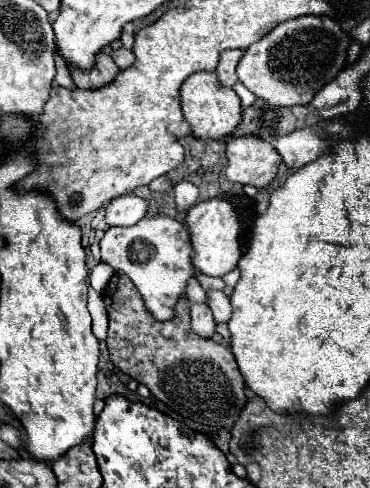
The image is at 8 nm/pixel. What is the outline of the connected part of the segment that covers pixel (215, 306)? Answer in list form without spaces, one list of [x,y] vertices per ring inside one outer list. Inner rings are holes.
[[[207,289],[207,305],[213,311],[213,317],[217,323],[227,323],[229,321],[229,313],[231,313],[231,303],[229,297],[219,291],[219,289]]]

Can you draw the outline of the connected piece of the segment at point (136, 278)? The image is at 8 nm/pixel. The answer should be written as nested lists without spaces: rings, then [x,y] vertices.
[[[157,215],[143,217],[133,227],[109,227],[99,241],[103,263],[109,263],[113,269],[123,271],[133,285],[143,295],[147,309],[159,319],[173,319],[175,303],[185,295],[189,277],[193,277],[191,267],[191,243],[187,229],[173,217]]]

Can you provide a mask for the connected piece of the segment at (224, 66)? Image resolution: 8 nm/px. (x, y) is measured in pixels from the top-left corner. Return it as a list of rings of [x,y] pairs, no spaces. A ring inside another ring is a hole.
[[[227,49],[227,51],[221,53],[219,65],[217,65],[217,75],[219,75],[219,81],[225,87],[233,87],[239,81],[237,75],[235,75],[235,67],[237,67],[241,57],[243,57],[241,49]]]

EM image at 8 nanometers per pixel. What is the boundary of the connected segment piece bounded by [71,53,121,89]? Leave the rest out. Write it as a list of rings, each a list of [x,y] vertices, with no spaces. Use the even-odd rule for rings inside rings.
[[[105,53],[97,59],[97,69],[93,73],[77,73],[77,69],[71,69],[71,77],[79,89],[101,89],[109,85],[121,69],[113,63],[113,59]]]

